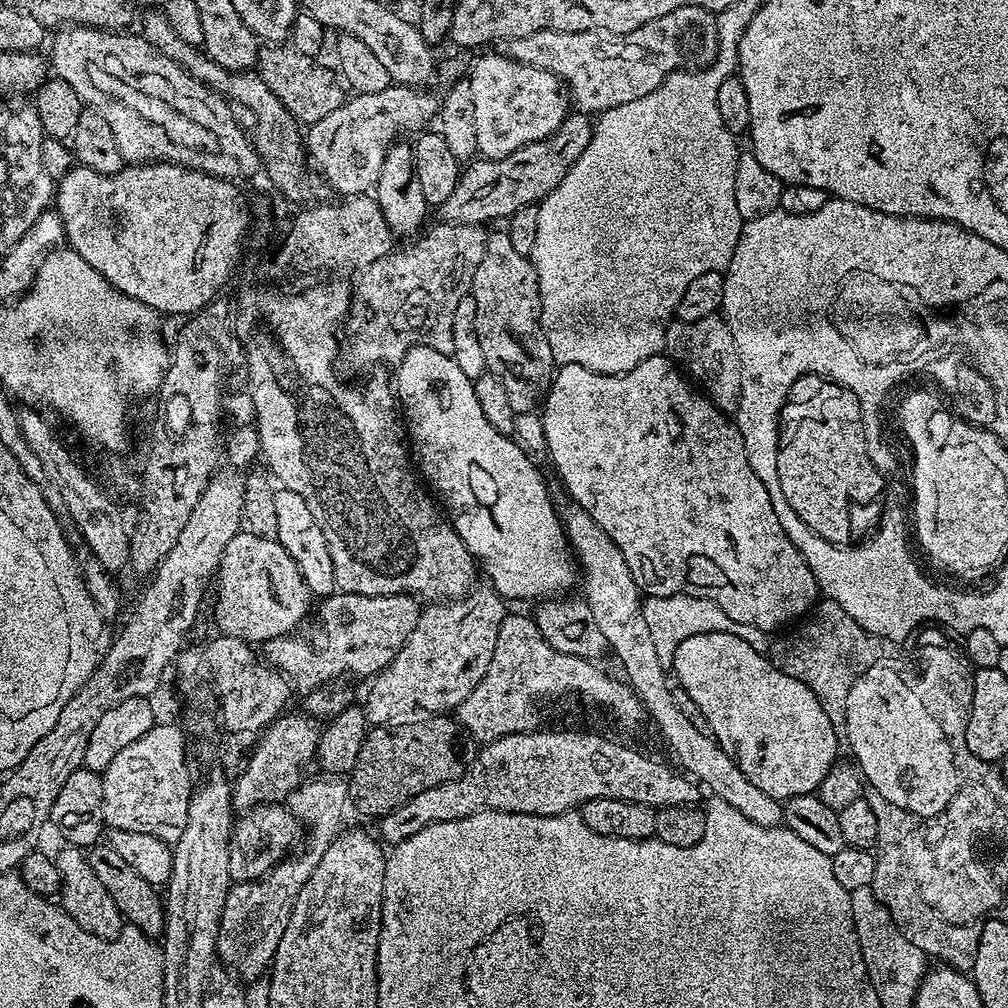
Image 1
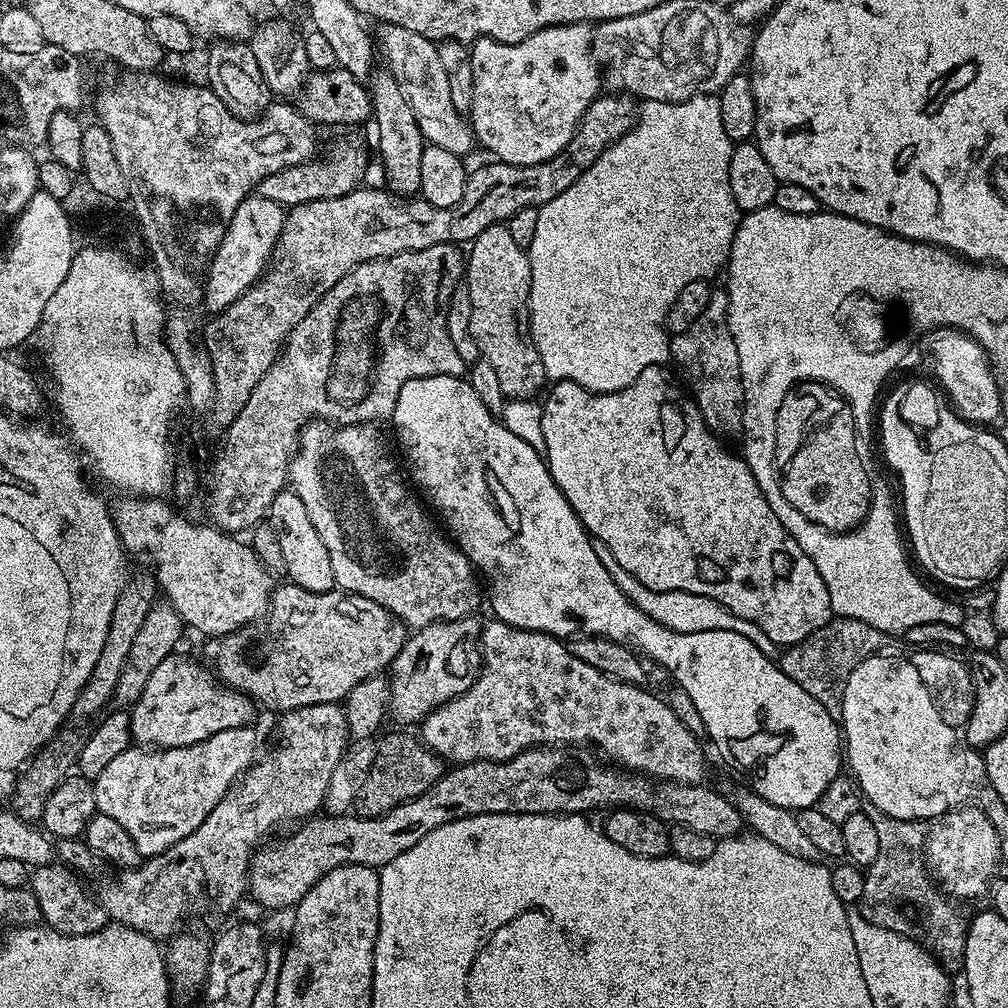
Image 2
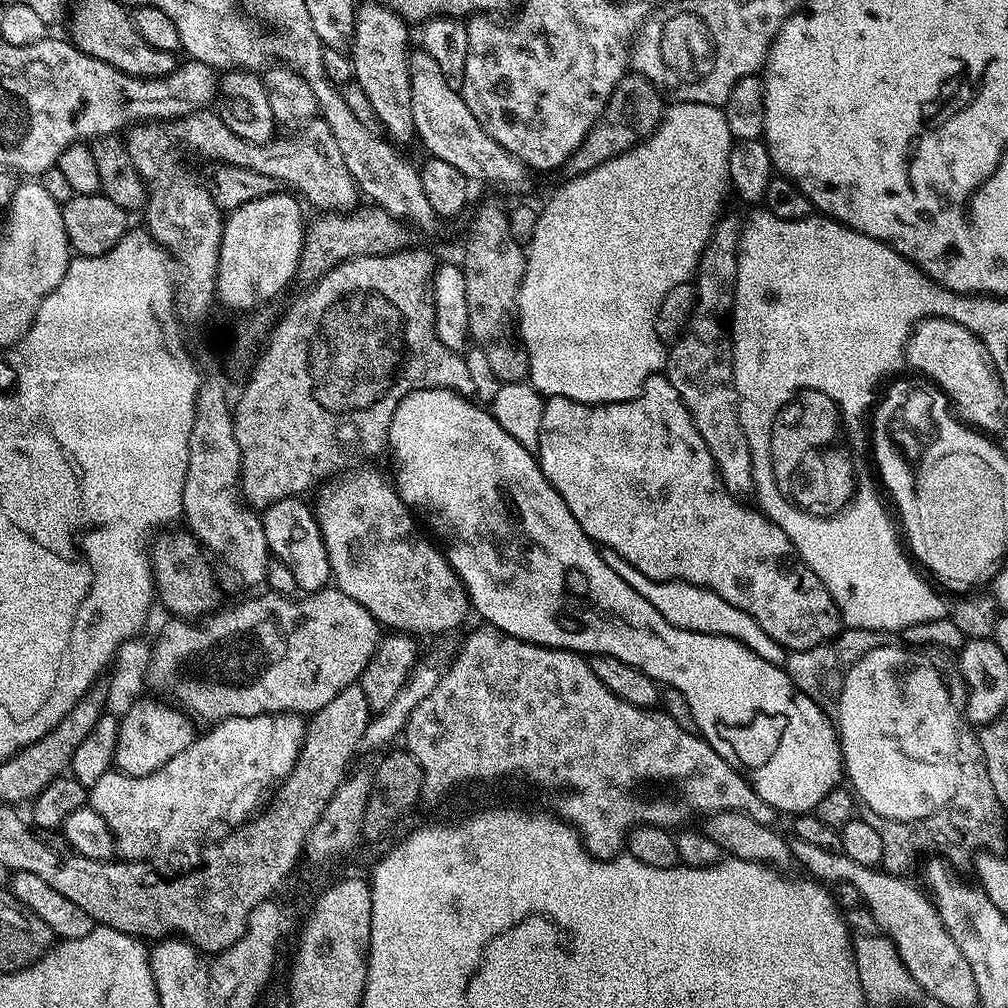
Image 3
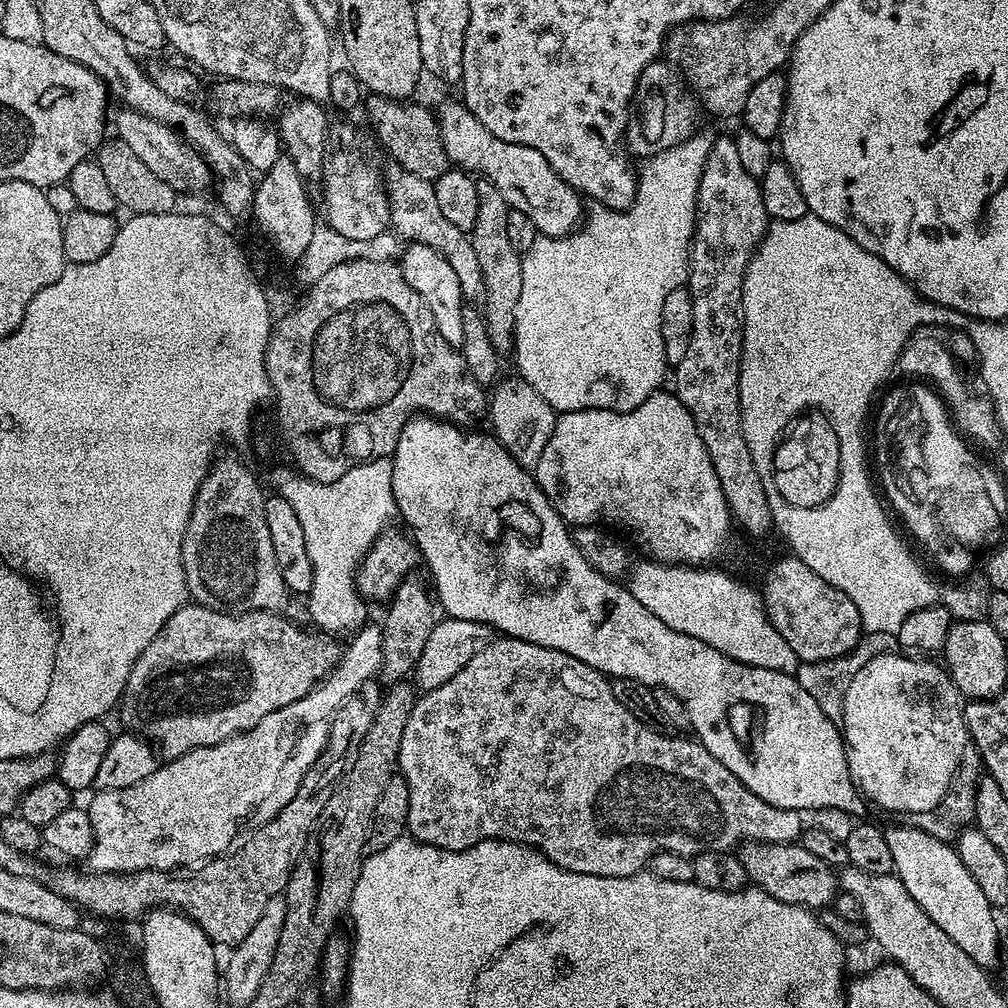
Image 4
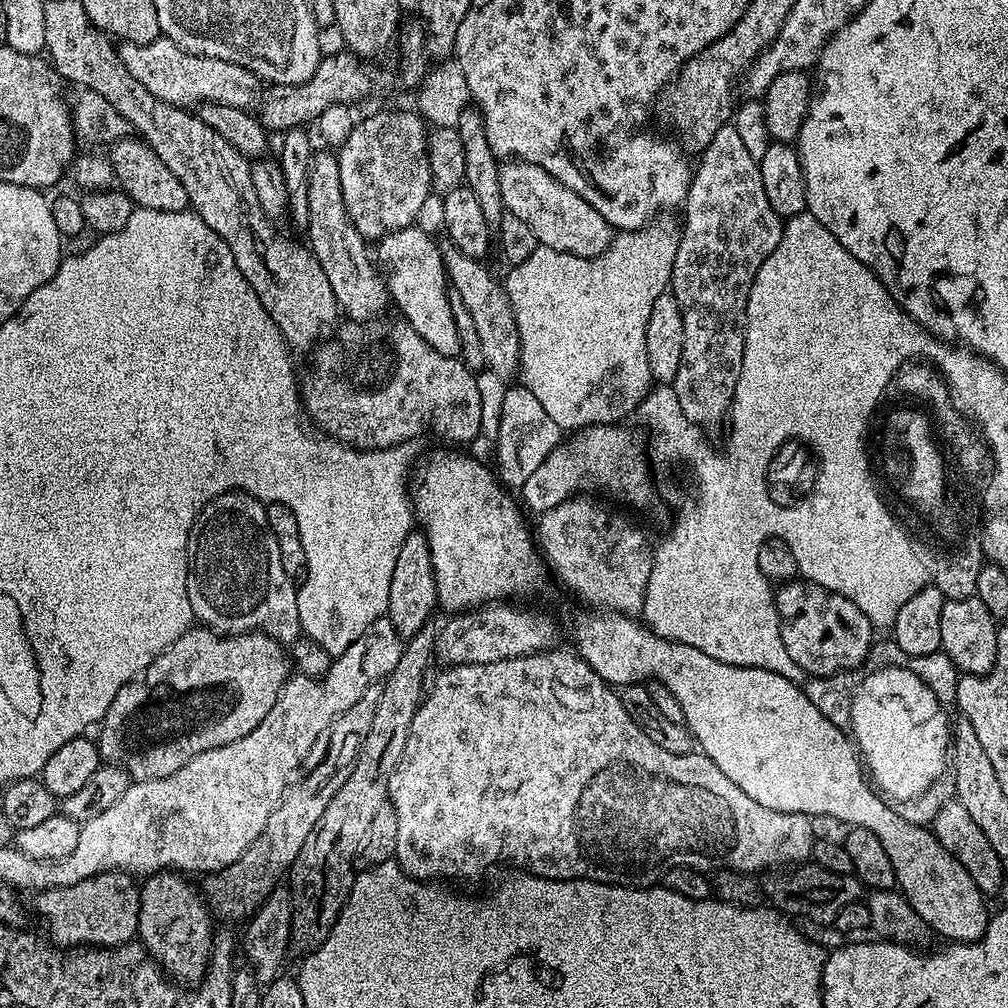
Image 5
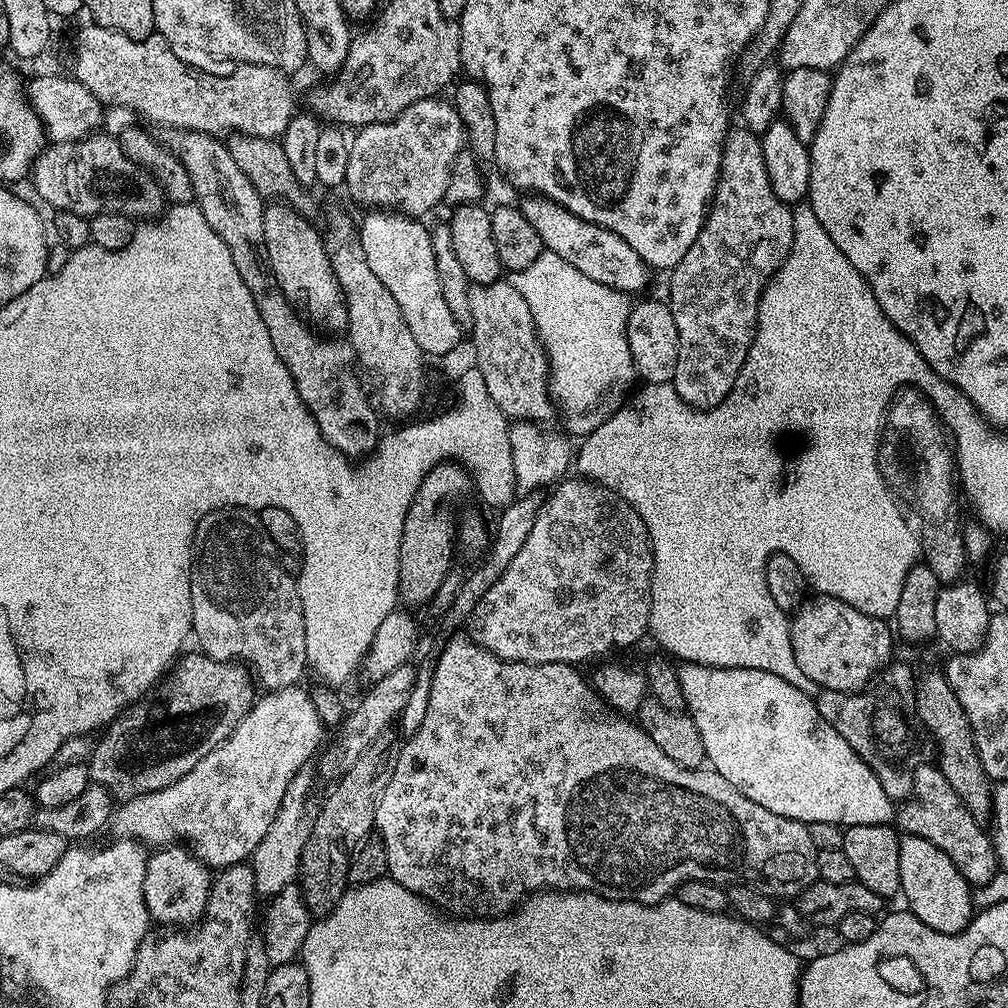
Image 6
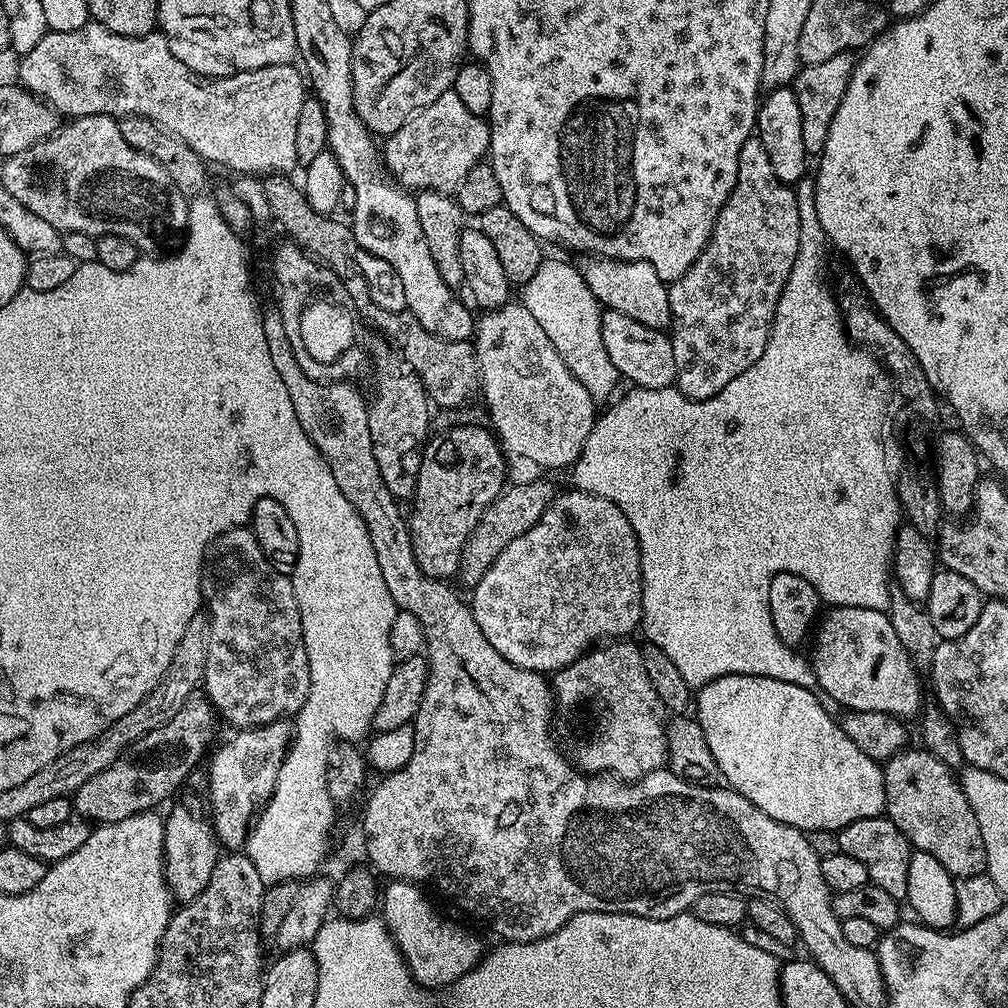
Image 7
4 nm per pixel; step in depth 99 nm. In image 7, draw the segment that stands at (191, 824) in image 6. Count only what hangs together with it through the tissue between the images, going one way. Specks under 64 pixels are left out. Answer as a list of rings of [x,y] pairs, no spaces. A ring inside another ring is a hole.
[[[275,720],[273,724],[246,728],[232,735],[236,736],[230,737],[216,753],[211,753],[206,800],[217,840],[225,849],[240,850],[245,847],[248,829],[258,809],[270,798],[274,782],[278,782],[278,770],[292,743],[294,728],[284,720]]]

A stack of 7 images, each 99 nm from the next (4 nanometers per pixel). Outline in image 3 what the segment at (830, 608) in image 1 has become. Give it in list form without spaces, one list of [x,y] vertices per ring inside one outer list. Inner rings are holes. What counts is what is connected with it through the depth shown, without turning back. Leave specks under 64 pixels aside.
[[[845,627],[832,640],[824,644],[814,646],[810,650],[798,650],[788,652],[786,656],[786,671],[788,677],[813,700],[819,708],[832,714],[837,711],[837,704],[842,694],[843,683],[846,676],[860,658],[865,658],[870,650],[877,650],[879,647],[895,645],[898,636],[895,632],[879,632],[878,630],[866,630],[865,628]]]

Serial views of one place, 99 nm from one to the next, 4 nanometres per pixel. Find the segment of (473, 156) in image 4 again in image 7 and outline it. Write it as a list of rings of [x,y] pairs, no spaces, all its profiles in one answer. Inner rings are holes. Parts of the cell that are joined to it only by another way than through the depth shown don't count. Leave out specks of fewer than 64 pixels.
[[[588,258],[582,264],[586,286],[600,301],[605,309],[626,314],[626,318],[634,318],[644,326],[667,329],[672,323],[670,314],[670,298],[668,284],[658,278],[658,270],[646,262],[637,260],[605,260],[603,258]]]

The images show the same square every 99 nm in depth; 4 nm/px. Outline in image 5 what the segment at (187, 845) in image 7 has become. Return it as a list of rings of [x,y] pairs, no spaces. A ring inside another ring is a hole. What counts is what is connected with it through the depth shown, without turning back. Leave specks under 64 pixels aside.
[[[169,870],[153,872],[139,885],[138,940],[173,981],[192,986],[203,980],[208,970],[214,920],[201,889],[188,880],[187,875]]]

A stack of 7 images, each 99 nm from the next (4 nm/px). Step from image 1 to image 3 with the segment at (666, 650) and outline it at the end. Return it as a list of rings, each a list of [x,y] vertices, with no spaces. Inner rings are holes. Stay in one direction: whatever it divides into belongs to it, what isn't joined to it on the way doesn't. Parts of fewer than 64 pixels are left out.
[[[631,570],[621,571],[620,577],[622,582],[626,582],[626,586],[634,586],[634,590],[638,590],[638,594],[642,594],[642,598],[646,602],[650,602],[650,606],[654,606],[654,610],[658,610],[658,614],[662,614],[662,618],[666,618],[666,622],[670,622],[675,628],[694,630],[702,634],[729,636],[742,642],[750,650],[754,650],[754,654],[758,654],[758,658],[766,658],[766,662],[779,665],[785,663],[785,653],[774,650],[771,638],[765,636],[761,628],[755,626],[744,628],[745,613],[730,606],[730,602],[726,602],[718,594],[711,592],[709,588],[699,588],[698,585],[687,584],[684,580],[651,580],[646,578],[646,574]]]

